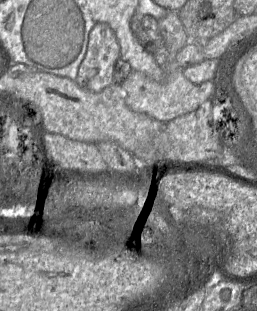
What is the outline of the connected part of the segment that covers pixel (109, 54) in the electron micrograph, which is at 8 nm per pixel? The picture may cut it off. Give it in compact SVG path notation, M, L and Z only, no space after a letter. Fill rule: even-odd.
M96 23L89 34L76 83L88 91L101 92L114 83L114 68L119 58L120 46L115 32L106 23Z

